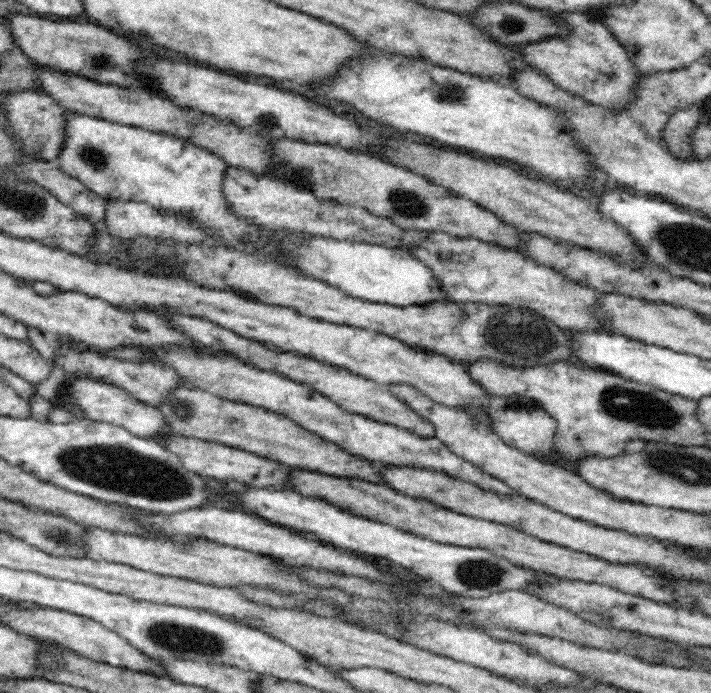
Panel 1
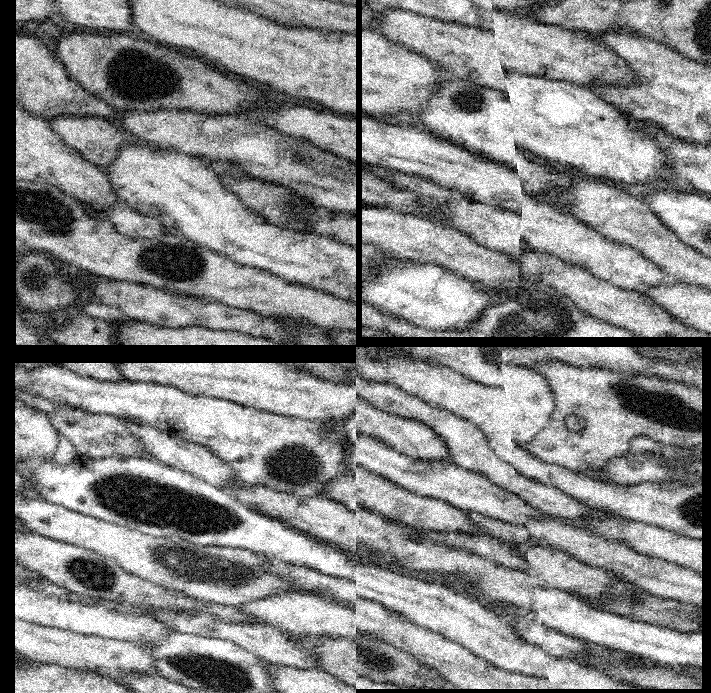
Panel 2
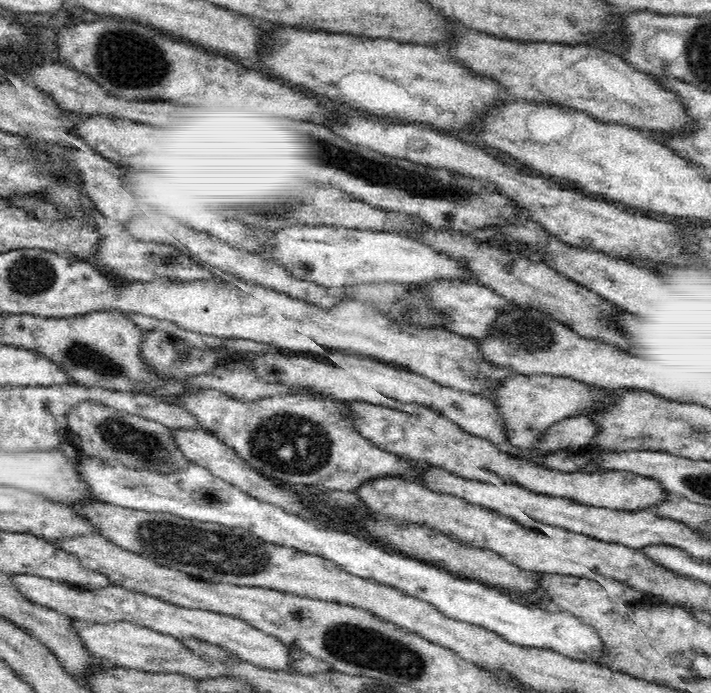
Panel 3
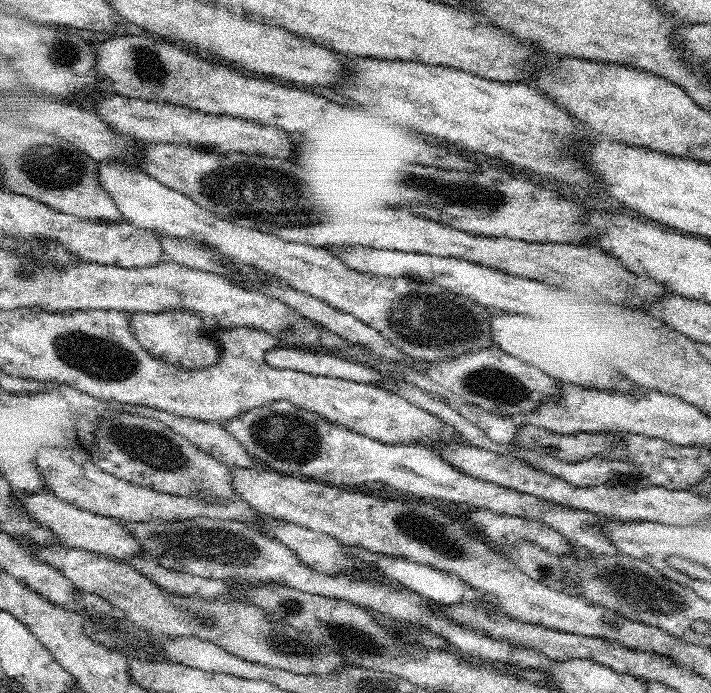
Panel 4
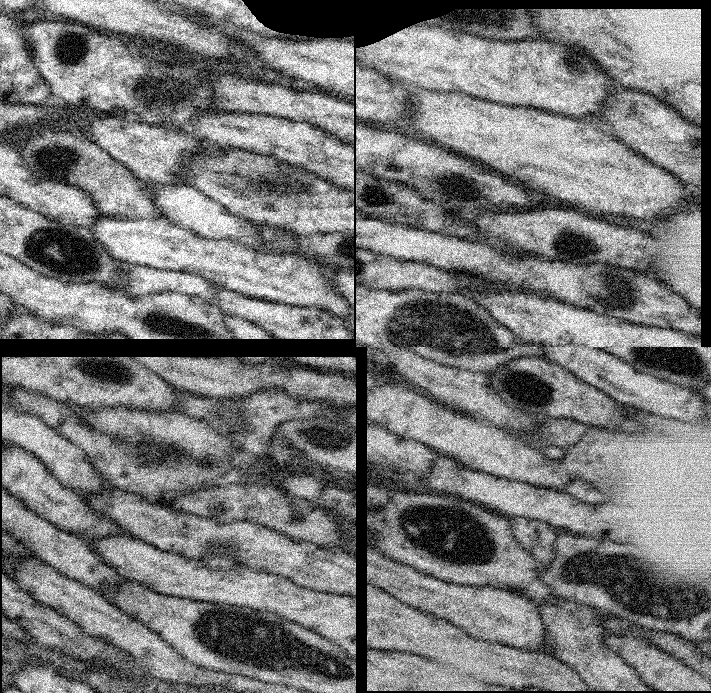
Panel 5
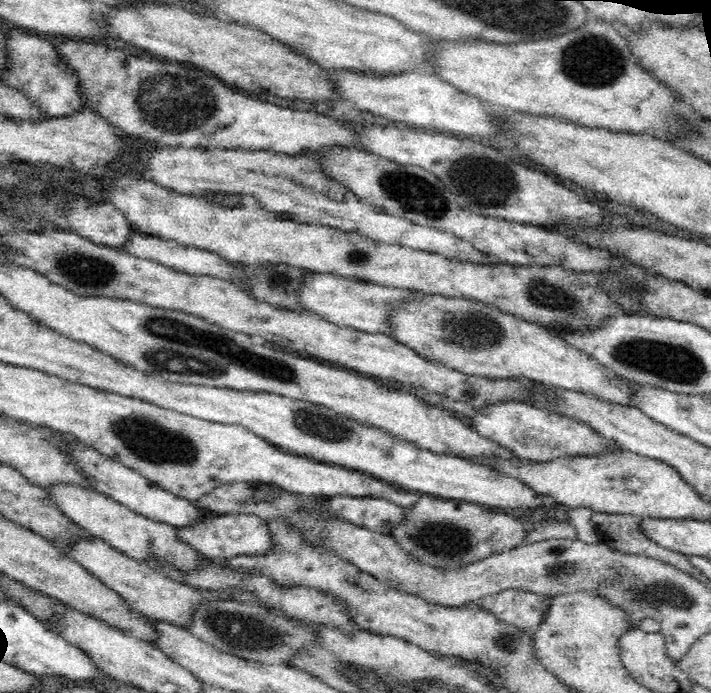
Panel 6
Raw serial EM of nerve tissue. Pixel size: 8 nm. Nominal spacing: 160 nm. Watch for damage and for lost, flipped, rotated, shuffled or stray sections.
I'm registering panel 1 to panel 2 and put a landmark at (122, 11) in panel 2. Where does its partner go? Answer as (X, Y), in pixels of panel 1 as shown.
(104, 0)

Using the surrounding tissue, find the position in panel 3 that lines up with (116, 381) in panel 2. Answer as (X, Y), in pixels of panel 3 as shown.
(107, 360)

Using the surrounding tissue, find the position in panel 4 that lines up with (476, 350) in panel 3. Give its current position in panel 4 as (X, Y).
(484, 357)

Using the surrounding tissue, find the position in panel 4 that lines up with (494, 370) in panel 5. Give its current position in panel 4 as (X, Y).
(483, 372)

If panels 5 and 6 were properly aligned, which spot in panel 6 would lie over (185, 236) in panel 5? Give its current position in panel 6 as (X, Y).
(187, 244)

